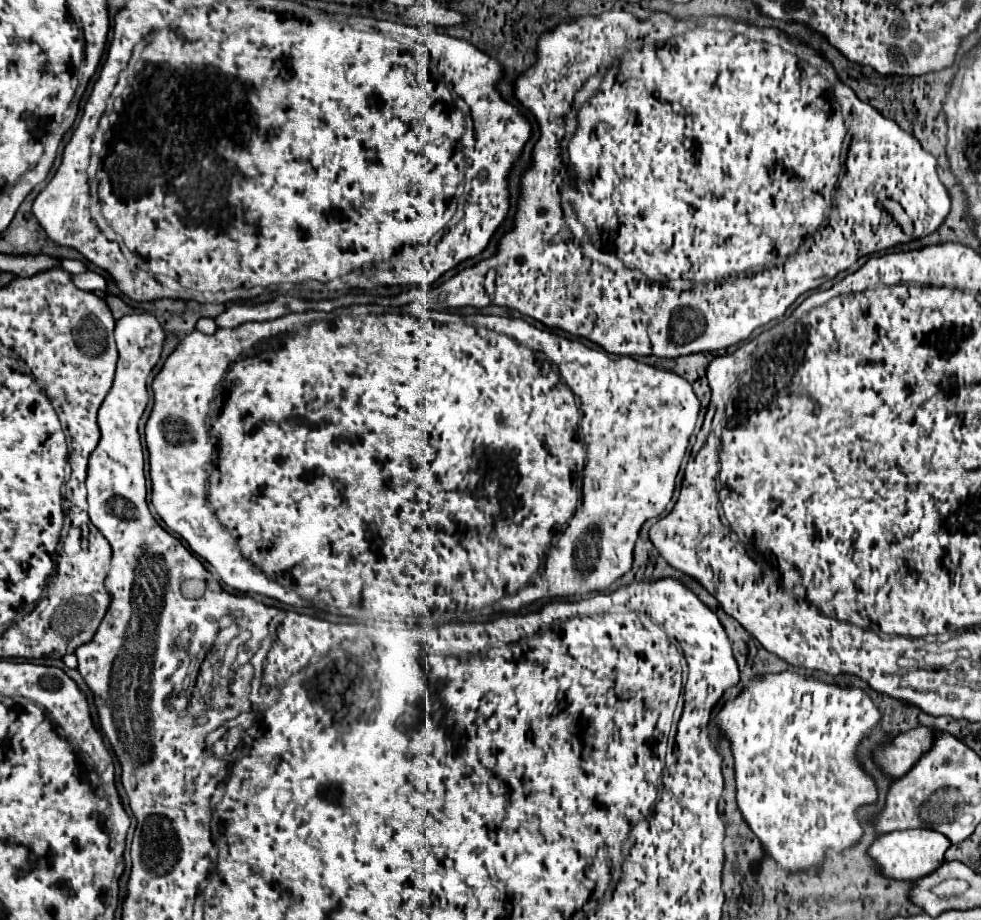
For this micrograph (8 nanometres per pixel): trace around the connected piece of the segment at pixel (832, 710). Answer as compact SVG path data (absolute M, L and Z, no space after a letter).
M784 671L778 675L764 675L764 677L754 677L752 683L732 701L726 703L722 707L722 711L718 713L716 721L720 731L730 739L732 745L732 753L734 753L734 767L736 767L736 799L738 799L738 807L746 819L746 823L750 825L750 829L756 833L756 837L762 841L764 849L780 863L780 867L790 869L790 871L798 871L798 869L808 869L812 865L822 865L822 859L826 855L826 851L844 851L848 847L852 847L864 833L856 809L860 805L866 803L874 803L878 799L878 791L874 781L870 779L868 773L864 773L864 769L858 765L856 761L856 745L860 743L860 739L872 731L872 727L878 723L880 719L880 711L874 707L874 703L870 701L870 697L860 691L860 689L844 689L838 685L830 685L824 681L818 681L814 677L804 677L792 671Z

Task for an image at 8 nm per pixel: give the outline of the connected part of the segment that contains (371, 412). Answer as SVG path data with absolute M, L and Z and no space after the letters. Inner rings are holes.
M412 301L399 309L390 307L391 313L387 313L386 310L387 307L371 304L352 305L330 313L324 311L288 313L284 317L266 323L264 321L242 323L232 329L220 327L216 329L214 335L206 335L194 329L184 337L180 337L176 349L168 355L160 373L152 381L154 407L146 421L152 505L160 515L160 519L166 523L166 527L170 531L176 531L184 541L188 541L190 549L202 559L206 559L218 571L226 586L238 593L260 593L292 605L290 595L294 589L304 599L322 601L334 607L344 607L344 605L348 607L352 605L354 599L354 585L360 585L362 609L372 611L374 615L425 617L431 628L435 627L436 623L438 625L450 623L450 619L458 619L462 615L467 615L469 619L475 621L476 611L484 607L492 607L500 599L502 600L493 613L502 610L519 611L520 608L538 599L572 597L572 595L586 595L590 591L606 591L614 581L626 575L632 569L634 543L638 539L638 531L642 523L648 521L650 517L658 517L672 499L676 473L680 469L684 451L688 447L688 439L694 431L696 417L700 411L700 401L692 391L692 385L672 371L662 371L644 365L640 361L634 361L630 357L612 357L604 351L590 349L584 343L572 341L554 331L538 329L523 318L489 315L487 321L486 316L481 315L481 325L478 325L478 321L470 321L470 317L463 317L455 312L432 311L430 315L430 311L426 311L426 307L420 301ZM223 379L224 383L230 385L228 395L222 397L222 407L216 409L214 415L210 417L217 393L216 385L221 384ZM212 451L216 451L216 461L214 461L216 467L208 479ZM214 513L230 533L222 529L220 523L212 527Z

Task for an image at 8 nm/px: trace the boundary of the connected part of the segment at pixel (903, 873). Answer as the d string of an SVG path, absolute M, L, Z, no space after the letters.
M910 829L882 835L870 845L868 857L874 861L874 865L884 877L896 881L916 881L918 877L926 877L926 873L932 873L934 869L938 869L938 865L942 865L948 847L950 841L930 829Z

